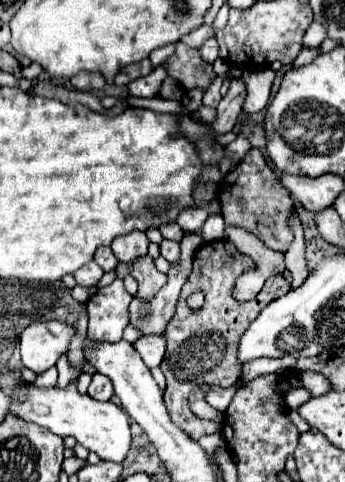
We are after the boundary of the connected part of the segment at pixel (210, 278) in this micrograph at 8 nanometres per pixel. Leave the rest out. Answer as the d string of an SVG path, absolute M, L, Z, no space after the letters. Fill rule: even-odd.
M228 239L204 243L194 255L194 269L182 287L176 305L176 315L170 319L164 333L168 341L168 349L160 365L166 375L166 393L163 395L163 400L173 423L187 432L191 439L220 433L221 425L204 419L198 423L195 415L189 417L183 415L183 407L188 406L188 393L202 383L232 387L240 379L240 361L238 361L240 337L268 303L290 291L290 281L286 281L282 275L272 275L270 279L266 279L266 285L260 291L258 299L240 303L232 299L232 287L238 275L246 269L254 269L254 261L238 253L238 249ZM198 289L204 291L206 303L202 311L194 313L186 307L186 295Z

